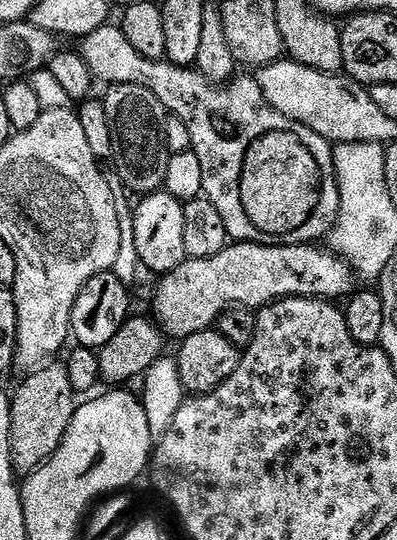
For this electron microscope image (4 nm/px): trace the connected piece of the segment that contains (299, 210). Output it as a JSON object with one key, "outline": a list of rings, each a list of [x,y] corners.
{"outline":[[[107,25],[81,40],[80,54],[99,84],[135,83],[147,87],[166,111],[184,121],[191,150],[200,160],[203,172],[202,195],[220,209],[227,236],[239,243],[263,243],[269,247],[317,244],[325,240],[338,222],[338,177],[334,173],[332,145],[304,125],[276,113],[267,104],[255,76],[235,74],[223,84],[212,84],[195,68],[177,66],[170,60],[149,59],[132,49],[121,26]]]}

